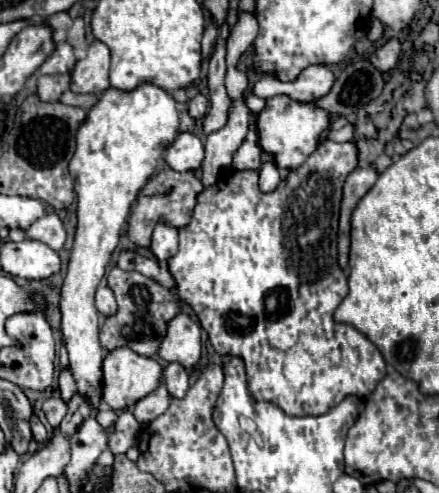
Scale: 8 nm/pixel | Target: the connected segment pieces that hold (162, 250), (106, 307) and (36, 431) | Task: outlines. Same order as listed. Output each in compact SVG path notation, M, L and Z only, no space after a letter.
M156 225L154 233L152 233L152 245L150 251L160 259L160 261L168 261L178 249L178 229L174 227L166 227L166 225Z
M100 285L98 289L96 289L96 307L98 307L98 311L102 313L102 315L112 315L112 313L116 313L116 299L114 299L114 293L112 293L112 289L108 287L108 285Z
M36 415L30 417L30 427L32 427L34 439L36 439L40 445L44 445L44 443L48 441L48 433L46 433L46 427L40 423L40 419L38 419Z

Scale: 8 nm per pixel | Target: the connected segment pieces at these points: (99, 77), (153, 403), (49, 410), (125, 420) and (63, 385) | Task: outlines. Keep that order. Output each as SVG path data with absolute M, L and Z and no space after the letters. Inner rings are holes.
M94 41L88 47L88 55L76 63L72 71L70 89L74 93L94 93L100 95L110 87L110 49L102 41Z
M162 383L154 393L146 395L144 399L140 399L134 407L134 417L140 425L146 425L150 421L154 421L158 415L162 415L168 409L170 403L170 395L166 391L166 385Z
M50 397L50 399L42 405L42 411L46 413L46 419L48 419L48 423L52 425L52 429L58 429L58 425L60 425L60 421L64 419L68 407L62 405L58 399L52 399L52 397Z
M124 411L118 417L114 431L108 439L108 449L112 453L126 453L130 447L136 445L136 435L138 435L138 423L134 421L130 411Z
M66 369L64 373L60 373L60 395L62 395L62 401L68 403L72 399L72 393L76 393L76 383L74 383L74 377L72 377L70 369Z

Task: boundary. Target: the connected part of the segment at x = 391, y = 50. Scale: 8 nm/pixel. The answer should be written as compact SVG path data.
M390 39L370 55L370 61L372 61L372 65L376 65L376 69L380 69L380 73L386 73L386 71L392 71L396 67L400 51L402 51L400 41Z

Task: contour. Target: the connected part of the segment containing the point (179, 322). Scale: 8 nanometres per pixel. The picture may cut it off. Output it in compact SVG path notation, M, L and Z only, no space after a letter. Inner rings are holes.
M178 313L168 323L168 333L158 349L158 355L166 363L176 361L190 371L198 363L200 351L202 351L202 341L200 341L198 323L186 313Z

